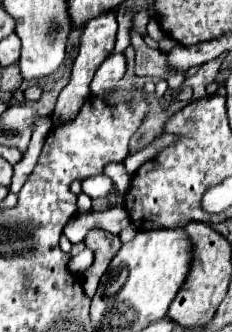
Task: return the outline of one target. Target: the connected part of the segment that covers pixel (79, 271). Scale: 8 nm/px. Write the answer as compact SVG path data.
M86 248L86 250L82 250L78 256L74 256L74 258L70 260L70 272L74 272L76 276L82 276L82 274L90 268L92 262L94 262L94 252L90 252L90 250Z

